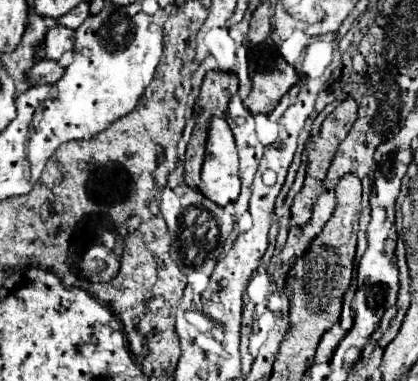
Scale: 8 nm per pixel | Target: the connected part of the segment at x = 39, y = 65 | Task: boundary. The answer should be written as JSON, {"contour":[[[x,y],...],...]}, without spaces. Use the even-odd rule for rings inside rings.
{"contour":[[[40,60],[26,72],[26,82],[36,84],[54,84],[64,74],[64,68],[54,60]]]}

